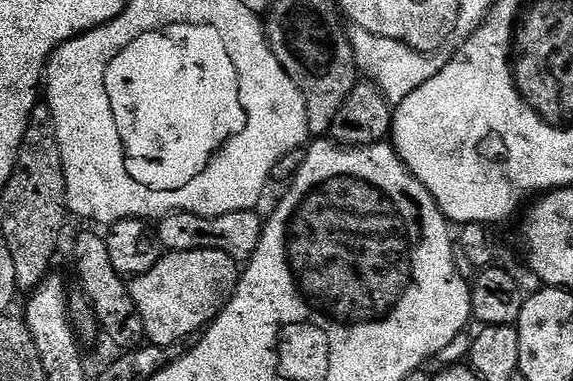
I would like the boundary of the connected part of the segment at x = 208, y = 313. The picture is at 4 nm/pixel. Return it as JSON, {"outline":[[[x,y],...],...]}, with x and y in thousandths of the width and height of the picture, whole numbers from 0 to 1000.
{"outline":[[[365,643],[284,667],[271,701],[239,724],[223,753],[239,824],[248,824],[255,845],[255,879],[262,887],[257,892],[271,911],[295,911],[316,903],[316,890],[344,882],[365,858],[394,808],[415,753],[415,690],[417,682],[401,661]]]}

